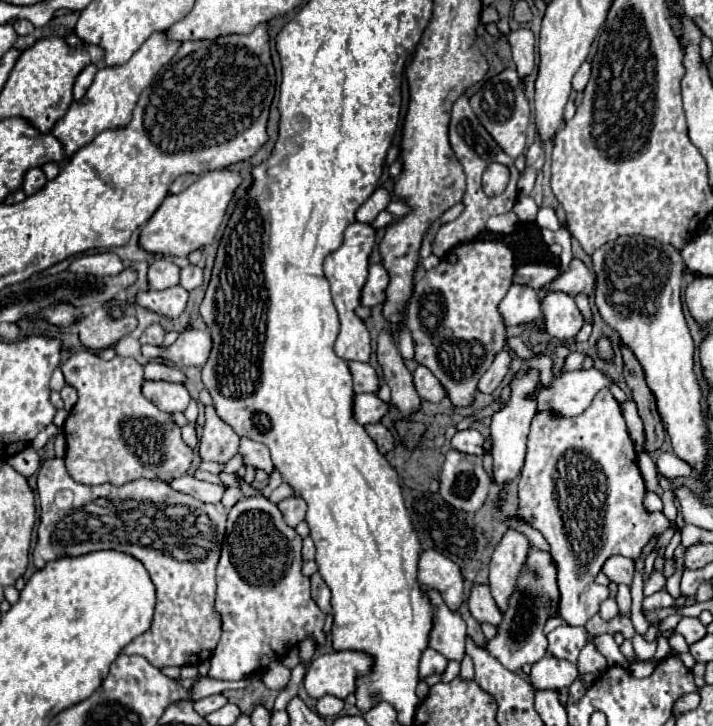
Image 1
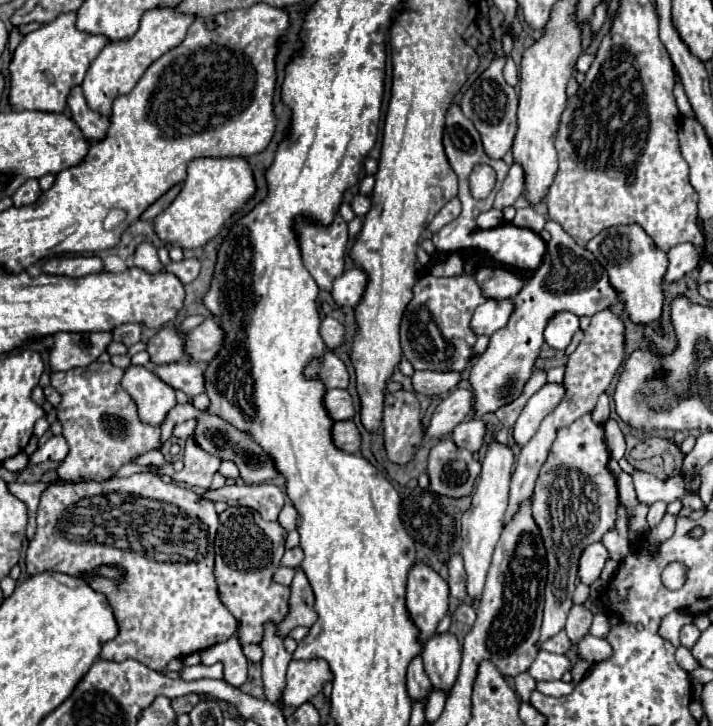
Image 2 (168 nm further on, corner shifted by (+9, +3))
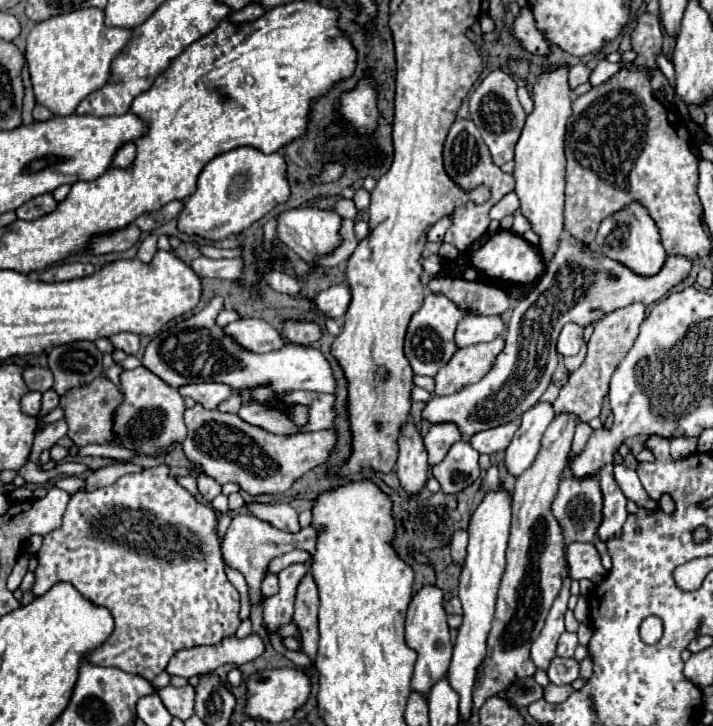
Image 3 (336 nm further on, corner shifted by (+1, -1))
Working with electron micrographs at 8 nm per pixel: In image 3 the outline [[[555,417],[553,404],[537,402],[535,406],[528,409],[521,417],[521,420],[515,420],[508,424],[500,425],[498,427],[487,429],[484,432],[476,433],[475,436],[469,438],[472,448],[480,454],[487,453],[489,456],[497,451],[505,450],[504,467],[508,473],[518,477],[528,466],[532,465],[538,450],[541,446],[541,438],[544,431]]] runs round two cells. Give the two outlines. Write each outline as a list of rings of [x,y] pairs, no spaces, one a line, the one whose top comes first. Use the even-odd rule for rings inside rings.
[[[537,402],[521,417],[519,432],[505,450],[504,467],[508,473],[518,477],[532,465],[541,446],[544,431],[555,417],[553,404]]]
[[[515,420],[508,424],[476,433],[475,436],[469,438],[469,442],[479,454],[487,453],[491,456],[497,451],[506,450],[515,434],[519,432],[519,427],[521,427],[521,420]]]

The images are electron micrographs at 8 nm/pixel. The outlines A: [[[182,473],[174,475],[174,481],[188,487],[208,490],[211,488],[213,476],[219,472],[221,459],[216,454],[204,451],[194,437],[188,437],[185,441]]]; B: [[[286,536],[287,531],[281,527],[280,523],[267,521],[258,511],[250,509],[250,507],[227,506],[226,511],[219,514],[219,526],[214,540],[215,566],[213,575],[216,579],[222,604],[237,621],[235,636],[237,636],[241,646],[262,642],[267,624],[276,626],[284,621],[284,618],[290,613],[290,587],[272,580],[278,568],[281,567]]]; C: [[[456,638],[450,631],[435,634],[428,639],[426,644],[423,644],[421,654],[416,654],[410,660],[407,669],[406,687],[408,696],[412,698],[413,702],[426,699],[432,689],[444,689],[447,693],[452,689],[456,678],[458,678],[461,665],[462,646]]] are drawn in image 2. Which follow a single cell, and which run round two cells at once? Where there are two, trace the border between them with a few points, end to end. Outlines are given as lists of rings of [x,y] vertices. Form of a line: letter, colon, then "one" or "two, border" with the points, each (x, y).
A: one
B: one
C: two, border (421, 654), (423, 667), (426, 670), (432, 688)

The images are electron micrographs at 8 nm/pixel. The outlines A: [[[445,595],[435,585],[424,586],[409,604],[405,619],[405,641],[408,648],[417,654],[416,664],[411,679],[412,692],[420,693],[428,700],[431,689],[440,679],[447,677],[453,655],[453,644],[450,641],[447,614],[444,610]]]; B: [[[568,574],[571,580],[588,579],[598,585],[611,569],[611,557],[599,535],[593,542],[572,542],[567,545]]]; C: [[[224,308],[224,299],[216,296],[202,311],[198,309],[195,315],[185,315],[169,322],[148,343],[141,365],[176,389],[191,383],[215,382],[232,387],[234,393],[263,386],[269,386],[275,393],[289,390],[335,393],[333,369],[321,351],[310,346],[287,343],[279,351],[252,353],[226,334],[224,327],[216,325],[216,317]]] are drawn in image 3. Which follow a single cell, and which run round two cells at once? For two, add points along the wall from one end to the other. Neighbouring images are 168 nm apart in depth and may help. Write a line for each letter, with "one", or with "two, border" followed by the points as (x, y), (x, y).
A: one
B: two, border (593, 542), (601, 565), (606, 570)
C: one

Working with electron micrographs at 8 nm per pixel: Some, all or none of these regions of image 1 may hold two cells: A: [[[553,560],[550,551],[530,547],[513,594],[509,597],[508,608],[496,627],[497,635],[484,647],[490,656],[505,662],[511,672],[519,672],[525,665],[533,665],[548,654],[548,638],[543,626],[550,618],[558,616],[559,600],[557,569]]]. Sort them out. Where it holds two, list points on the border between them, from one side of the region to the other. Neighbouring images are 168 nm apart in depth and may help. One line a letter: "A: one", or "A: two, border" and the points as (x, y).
A: one

